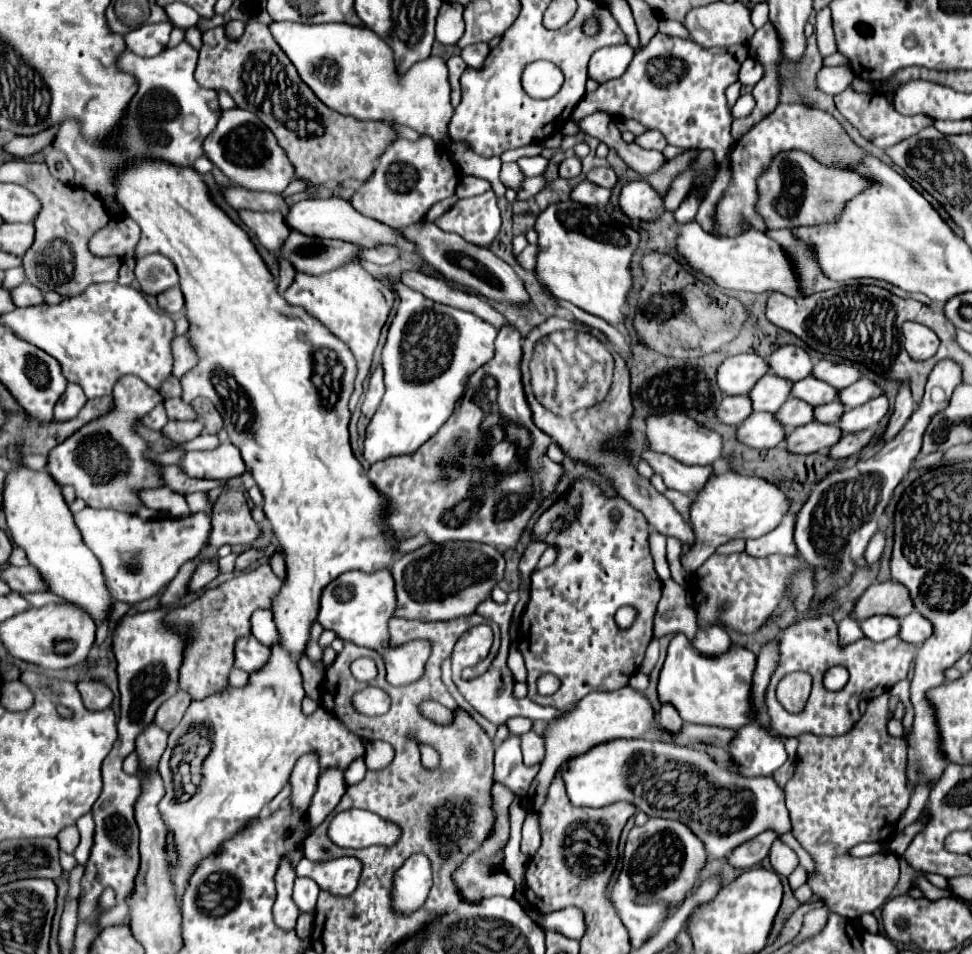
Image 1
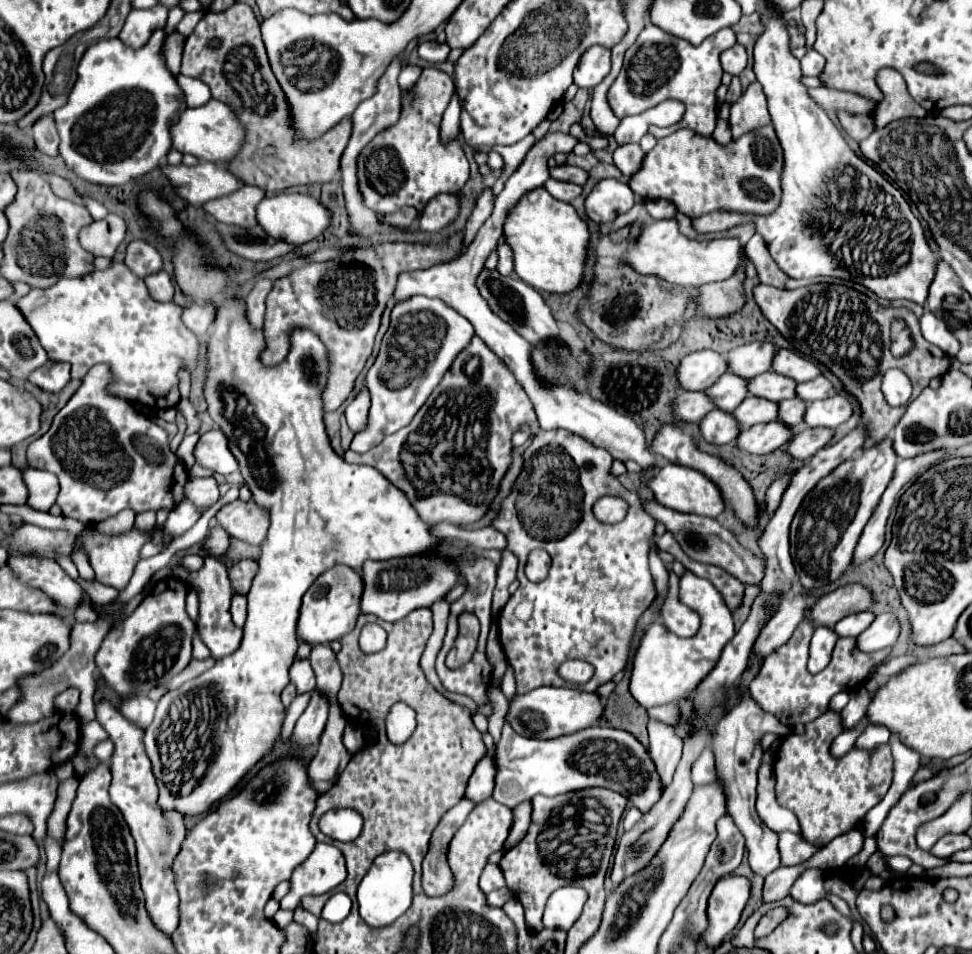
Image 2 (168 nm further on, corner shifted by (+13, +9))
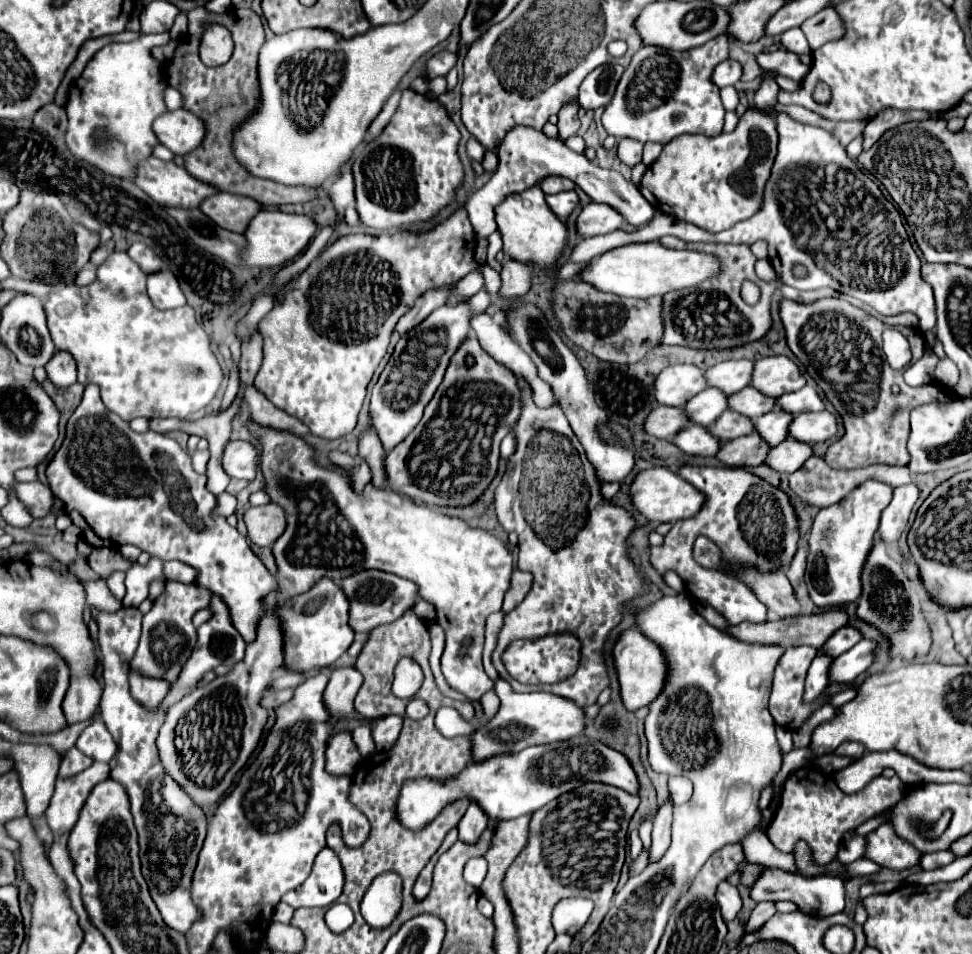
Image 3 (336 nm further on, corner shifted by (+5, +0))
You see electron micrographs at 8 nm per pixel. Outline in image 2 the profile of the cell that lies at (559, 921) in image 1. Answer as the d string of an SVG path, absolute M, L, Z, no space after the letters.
M566 885L556 889L546 901L544 927L568 931L580 917L586 899L588 899L588 893L582 887Z

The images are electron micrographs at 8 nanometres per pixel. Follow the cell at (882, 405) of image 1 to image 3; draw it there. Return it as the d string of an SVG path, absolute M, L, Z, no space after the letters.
M828 410L798 414L790 424L790 436L806 444L816 444L834 438L838 432L836 416Z

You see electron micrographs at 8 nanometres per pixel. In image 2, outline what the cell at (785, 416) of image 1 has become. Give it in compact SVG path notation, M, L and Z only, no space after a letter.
M746 397L734 411L732 417L738 421L738 425L744 427L752 427L756 423L768 423L768 421L776 421L778 417L778 407L776 403L770 403L766 399L754 399L754 397Z

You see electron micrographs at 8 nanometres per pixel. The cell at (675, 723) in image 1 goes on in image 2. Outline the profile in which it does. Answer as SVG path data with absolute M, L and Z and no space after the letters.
M656 719L648 721L648 733L650 733L650 757L656 765L662 789L666 789L672 783L672 775L682 757L682 739L670 725L660 723Z

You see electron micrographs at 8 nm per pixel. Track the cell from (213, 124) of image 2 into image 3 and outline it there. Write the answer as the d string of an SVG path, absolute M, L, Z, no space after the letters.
M184 110L166 112L154 122L154 132L158 140L172 150L176 156L186 156L198 144L202 144L206 136L206 126L202 124L200 116Z

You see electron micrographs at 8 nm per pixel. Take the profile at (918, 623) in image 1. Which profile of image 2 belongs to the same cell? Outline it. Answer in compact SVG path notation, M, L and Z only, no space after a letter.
M892 613L878 615L872 621L872 625L866 631L862 631L862 635L856 637L856 649L862 653L872 653L892 647L898 639L898 633L900 633L900 625Z

